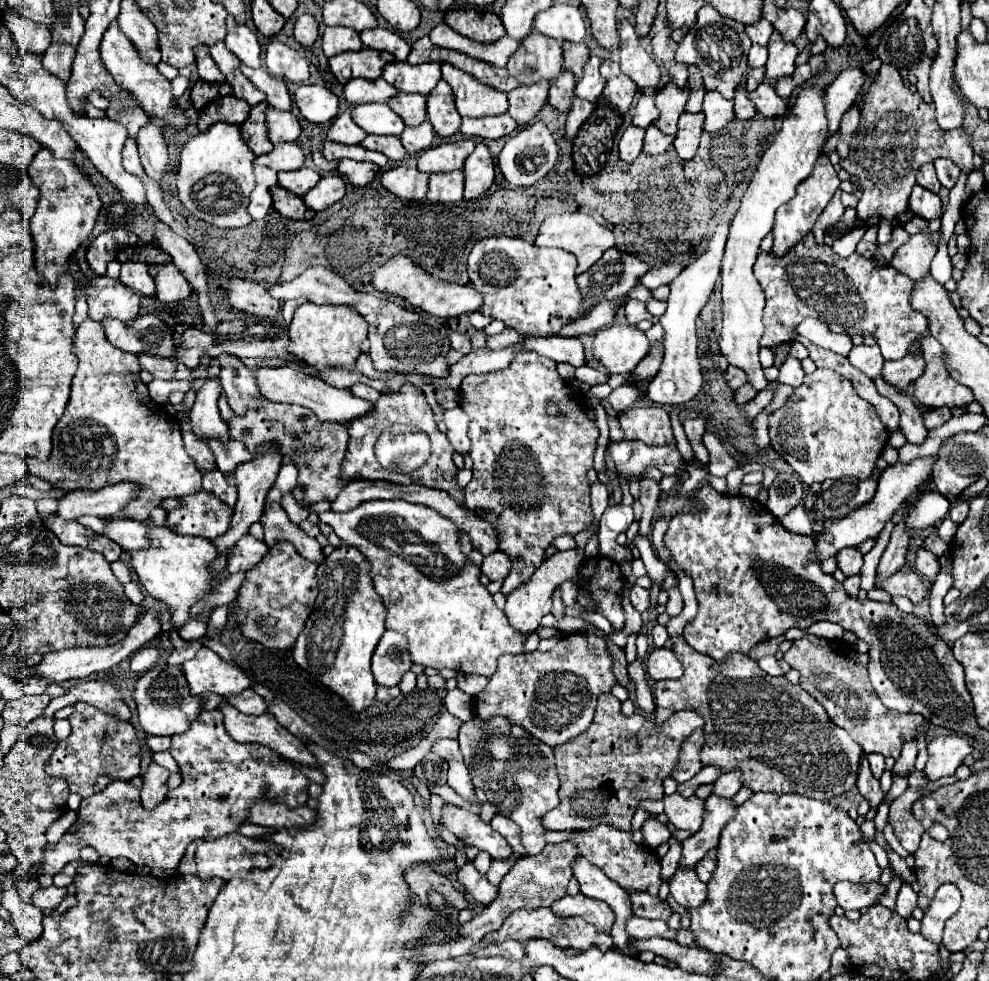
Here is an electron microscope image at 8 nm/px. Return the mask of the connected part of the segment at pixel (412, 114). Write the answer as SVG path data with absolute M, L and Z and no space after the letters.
M398 91L398 95L388 99L388 107L396 111L410 127L426 121L426 95Z

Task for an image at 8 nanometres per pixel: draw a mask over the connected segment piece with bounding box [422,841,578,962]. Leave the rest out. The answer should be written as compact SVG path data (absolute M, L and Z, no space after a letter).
M564 841L564 843L558 843L558 845L546 845L542 849L542 853L538 855L526 855L526 857L520 857L512 869L504 876L499 884L498 897L480 913L476 915L470 923L462 925L460 927L460 937L462 937L462 943L458 943L456 951L448 951L448 945L426 945L422 947L422 961L431 961L434 959L456 959L462 955L468 954L470 947L474 947L484 935L496 931L502 921L516 909L534 909L534 907L544 907L544 905L552 905L554 901L558 901L560 897L566 895L566 887L568 887L568 881L572 877L572 871L570 871L570 863L574 859L574 855L578 855L578 849Z

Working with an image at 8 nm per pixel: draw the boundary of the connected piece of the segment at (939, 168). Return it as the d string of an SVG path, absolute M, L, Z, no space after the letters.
M936 159L936 161L934 161L934 167L936 167L936 173L938 173L938 181L940 181L946 189L952 189L954 183L958 181L960 169L958 169L950 159Z

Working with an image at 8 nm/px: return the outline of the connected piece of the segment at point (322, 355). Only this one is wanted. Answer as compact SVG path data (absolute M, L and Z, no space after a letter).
M304 303L296 309L288 327L288 335L292 339L290 351L294 351L294 355L304 359L308 365L314 365L316 369L352 367L356 357L362 353L360 345L368 335L368 325L366 319L348 305Z

